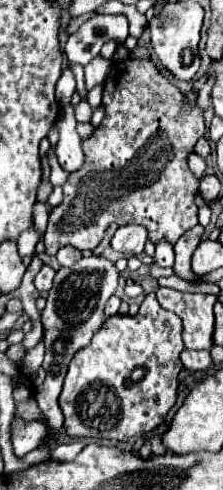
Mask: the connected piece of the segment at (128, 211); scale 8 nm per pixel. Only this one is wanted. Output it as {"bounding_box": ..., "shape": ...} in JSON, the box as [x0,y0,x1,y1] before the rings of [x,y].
{"bounding_box":[43,57,205,255],"shape":[[[127,57],[115,61],[105,79],[105,85],[97,85],[87,94],[88,103],[93,110],[101,105],[102,93],[105,107],[103,123],[89,139],[81,143],[85,163],[81,169],[71,173],[67,183],[63,185],[65,201],[49,211],[49,225],[43,239],[47,255],[55,255],[61,247],[67,245],[79,251],[93,251],[111,223],[143,225],[147,229],[147,239],[151,243],[159,243],[161,239],[165,239],[171,245],[175,245],[185,231],[197,225],[195,193],[199,181],[189,171],[187,157],[189,153],[193,153],[197,139],[205,133],[203,109],[197,103],[189,103],[185,95],[167,77],[159,73],[151,59]]]}

